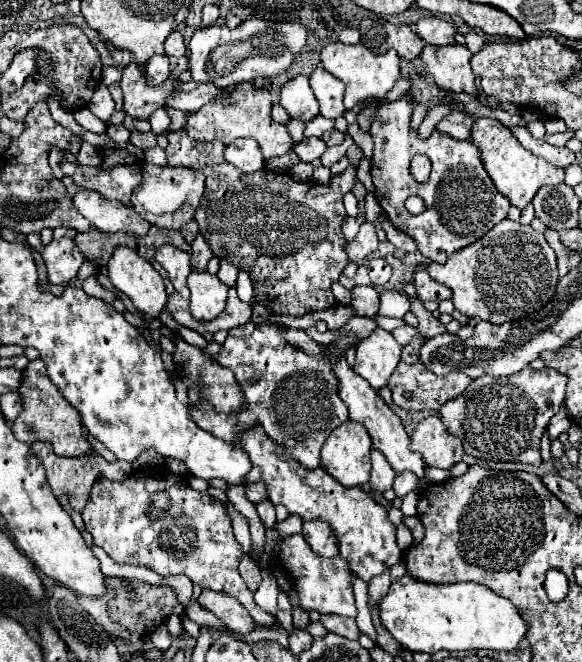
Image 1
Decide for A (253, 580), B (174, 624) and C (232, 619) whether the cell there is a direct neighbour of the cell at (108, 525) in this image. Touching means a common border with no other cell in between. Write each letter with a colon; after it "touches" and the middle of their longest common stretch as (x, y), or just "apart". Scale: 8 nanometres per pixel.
A: touches (241, 577)
B: apart
C: touches (235, 599)

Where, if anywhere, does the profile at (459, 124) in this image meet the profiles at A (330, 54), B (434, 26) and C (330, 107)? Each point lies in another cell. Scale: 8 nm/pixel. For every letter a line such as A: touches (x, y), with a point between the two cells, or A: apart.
A: apart
B: apart
C: apart

